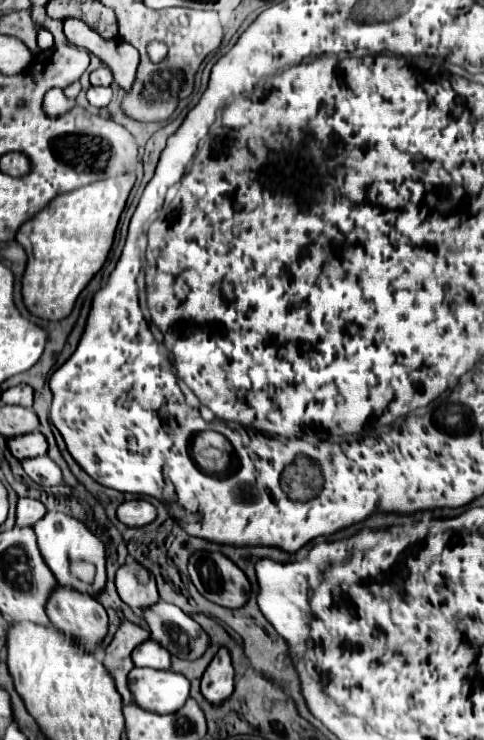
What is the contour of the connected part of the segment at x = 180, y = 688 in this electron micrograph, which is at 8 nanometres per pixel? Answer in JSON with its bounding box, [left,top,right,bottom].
[129,668,191,714]

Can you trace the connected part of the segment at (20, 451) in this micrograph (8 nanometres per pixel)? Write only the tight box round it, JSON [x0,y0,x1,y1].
[7,430,49,460]

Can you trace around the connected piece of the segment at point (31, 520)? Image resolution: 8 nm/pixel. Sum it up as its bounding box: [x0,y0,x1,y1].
[17,498,45,526]

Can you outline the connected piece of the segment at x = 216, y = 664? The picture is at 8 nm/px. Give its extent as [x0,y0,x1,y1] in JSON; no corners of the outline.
[201,648,235,706]

